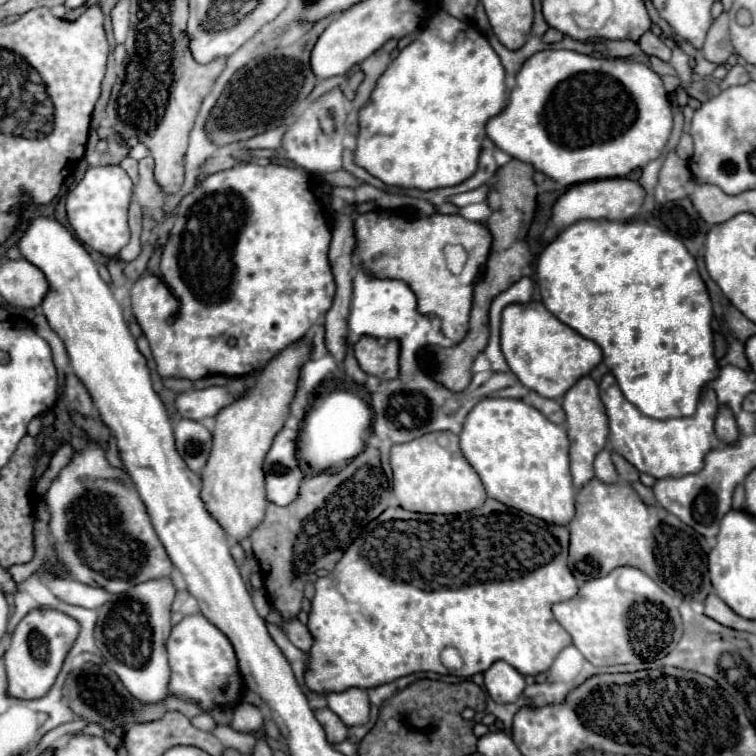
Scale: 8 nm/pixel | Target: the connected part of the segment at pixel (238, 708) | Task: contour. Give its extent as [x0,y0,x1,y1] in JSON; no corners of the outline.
[229,701,265,733]

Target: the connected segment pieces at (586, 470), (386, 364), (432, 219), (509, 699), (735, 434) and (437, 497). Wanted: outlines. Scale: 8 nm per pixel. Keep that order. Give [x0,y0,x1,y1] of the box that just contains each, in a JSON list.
[[563,375,609,489],[355,337,399,379],[355,211,493,343],[485,661,525,703],[715,405,739,445],[391,431,487,515]]

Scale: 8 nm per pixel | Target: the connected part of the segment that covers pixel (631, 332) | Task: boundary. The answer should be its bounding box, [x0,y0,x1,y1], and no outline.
[537,219,719,419]

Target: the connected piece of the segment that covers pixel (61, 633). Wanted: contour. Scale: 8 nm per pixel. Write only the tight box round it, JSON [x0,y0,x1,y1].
[3,609,79,699]

